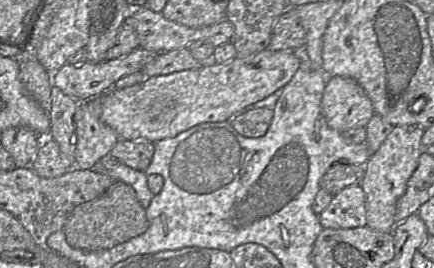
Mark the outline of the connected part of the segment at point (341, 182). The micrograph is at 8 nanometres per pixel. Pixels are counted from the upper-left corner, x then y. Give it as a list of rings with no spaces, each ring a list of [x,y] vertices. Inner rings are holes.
[[[337,162],[323,175],[319,186],[325,192],[334,196],[348,186],[360,185],[364,175],[365,165]]]

